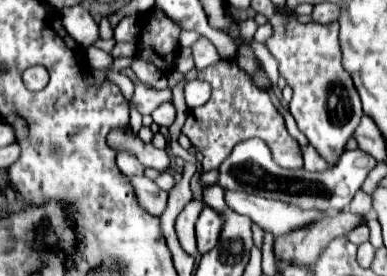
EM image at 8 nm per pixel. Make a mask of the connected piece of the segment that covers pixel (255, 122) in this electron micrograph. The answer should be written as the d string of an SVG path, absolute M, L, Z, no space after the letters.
M221 59L205 69L199 71L197 79L207 81L211 85L211 99L197 109L191 109L187 115L187 121L183 125L183 133L189 137L189 141L197 147L197 151L203 155L203 169L211 171L217 169L223 159L229 155L229 151L235 147L235 143L249 139L249 137L261 137L271 147L271 153L275 161L281 167L287 169L301 169L303 157L299 143L287 133L285 119L279 113L279 109L273 105L269 93L261 89L239 65L235 59Z

